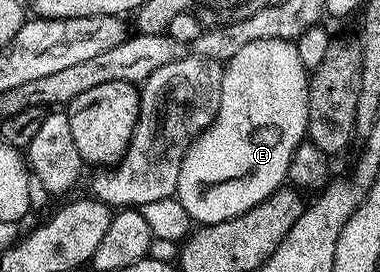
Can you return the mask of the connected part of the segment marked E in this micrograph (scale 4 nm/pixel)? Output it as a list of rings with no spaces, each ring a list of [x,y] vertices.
[[[288,38],[252,40],[252,44],[244,44],[225,63],[220,108],[210,127],[190,143],[180,164],[176,200],[184,208],[187,219],[195,218],[195,223],[203,226],[232,220],[279,190],[287,181],[296,148],[308,134],[309,87],[308,69],[301,62],[295,43]]]

